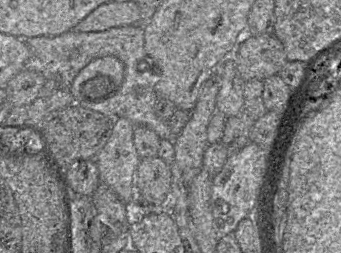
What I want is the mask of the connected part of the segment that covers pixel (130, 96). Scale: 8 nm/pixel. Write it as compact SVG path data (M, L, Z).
M127 25L95 32L70 30L57 36L39 36L24 40L30 49L24 68L41 73L47 80L57 80L60 88L69 88L77 74L92 60L104 56L117 57L124 64L124 79L118 91L100 102L77 104L100 112L113 121L127 118L135 126L145 126L153 130L160 139L174 141L177 137L172 134L168 121L162 121L155 113L158 96L154 87L161 79L161 71L145 51L144 26Z

